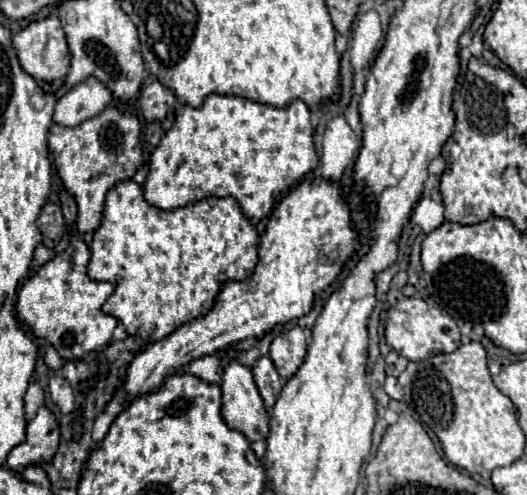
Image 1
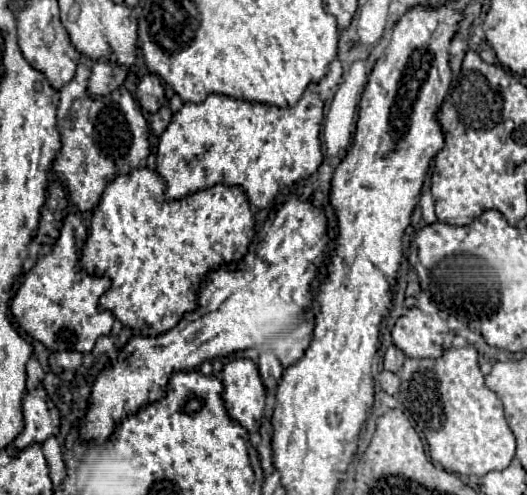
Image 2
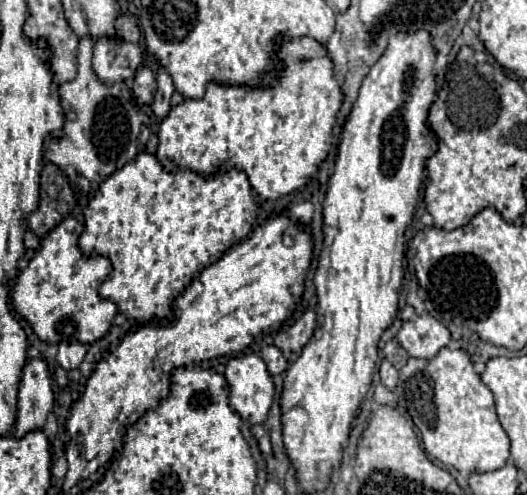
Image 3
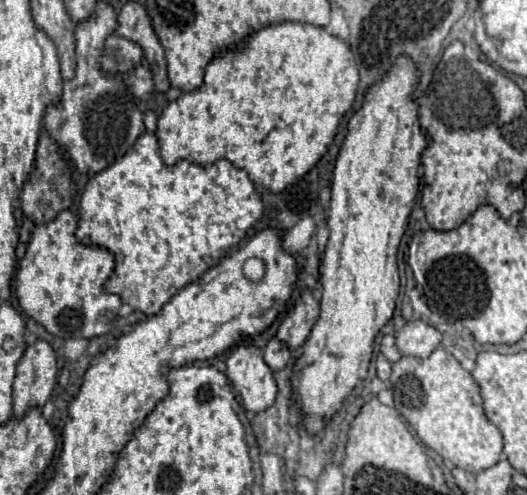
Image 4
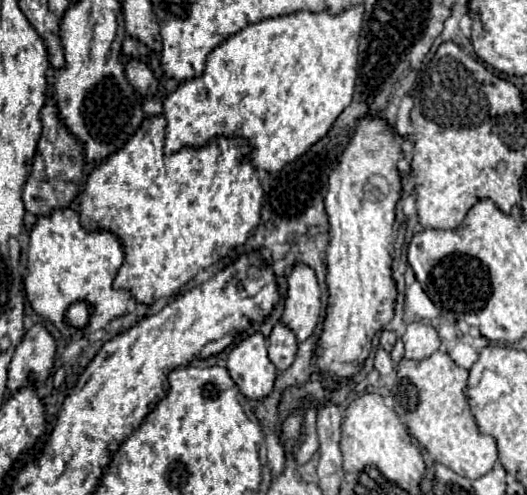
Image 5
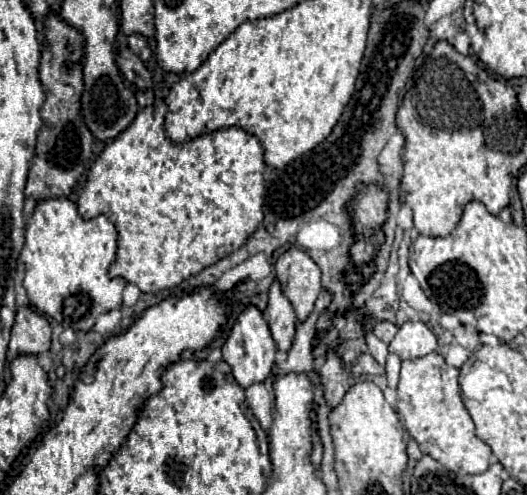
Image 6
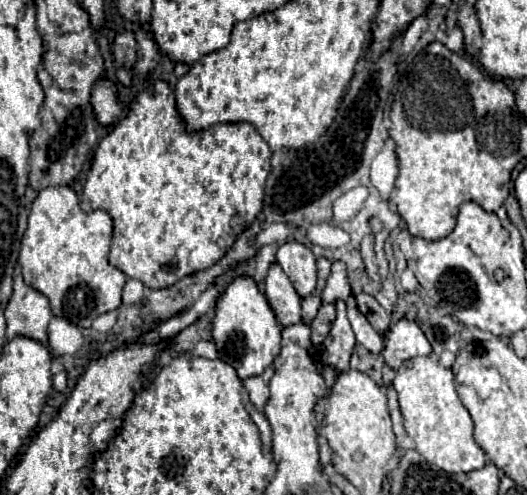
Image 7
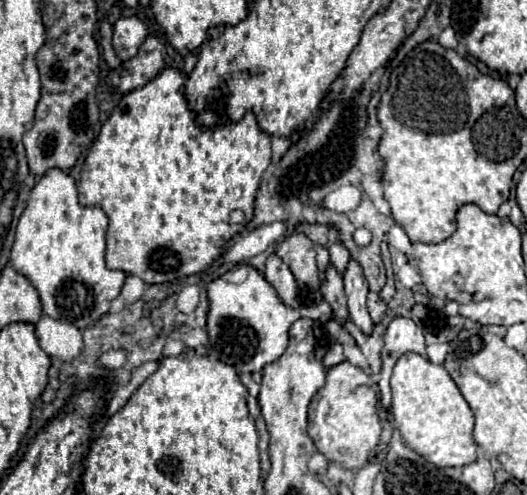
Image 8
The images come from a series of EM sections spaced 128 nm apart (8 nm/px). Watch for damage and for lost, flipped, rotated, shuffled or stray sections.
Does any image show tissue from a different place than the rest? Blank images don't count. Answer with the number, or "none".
none

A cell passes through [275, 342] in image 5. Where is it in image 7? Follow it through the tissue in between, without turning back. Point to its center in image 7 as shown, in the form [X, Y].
[278, 289]

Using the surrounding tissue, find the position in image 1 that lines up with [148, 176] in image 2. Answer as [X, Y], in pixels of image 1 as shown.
[145, 176]

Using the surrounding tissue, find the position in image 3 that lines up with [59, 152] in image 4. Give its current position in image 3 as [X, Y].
[62, 153]

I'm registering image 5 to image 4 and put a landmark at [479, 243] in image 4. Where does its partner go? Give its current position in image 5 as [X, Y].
[484, 238]

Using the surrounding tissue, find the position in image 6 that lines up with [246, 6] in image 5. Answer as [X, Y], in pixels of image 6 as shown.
[245, 6]

